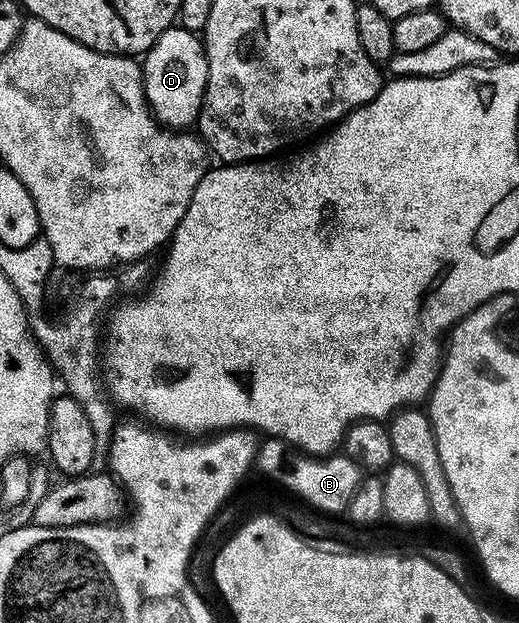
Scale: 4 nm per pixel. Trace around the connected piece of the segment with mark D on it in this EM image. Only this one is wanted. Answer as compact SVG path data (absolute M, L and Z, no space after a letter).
M179 25L167 27L142 59L144 95L156 122L168 129L188 129L199 120L208 80L208 62L199 34Z

